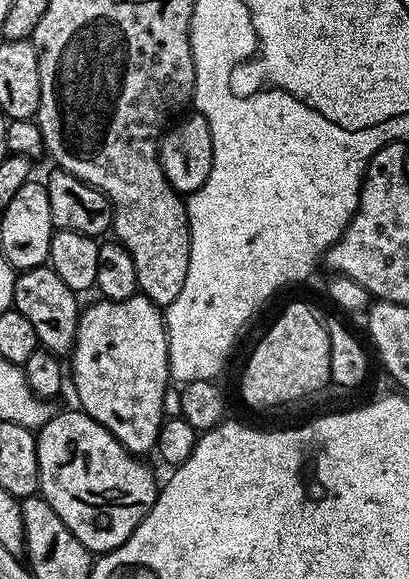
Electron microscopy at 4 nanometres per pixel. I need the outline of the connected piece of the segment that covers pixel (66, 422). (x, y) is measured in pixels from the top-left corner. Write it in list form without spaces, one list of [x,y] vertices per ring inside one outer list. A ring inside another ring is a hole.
[[[79,409],[57,410],[44,427],[35,432],[38,449],[39,494],[62,517],[66,529],[82,541],[87,551],[107,553],[118,549],[138,529],[138,525],[150,513],[158,494],[156,475],[144,464],[139,455],[132,454],[114,438],[98,421],[94,421]]]

